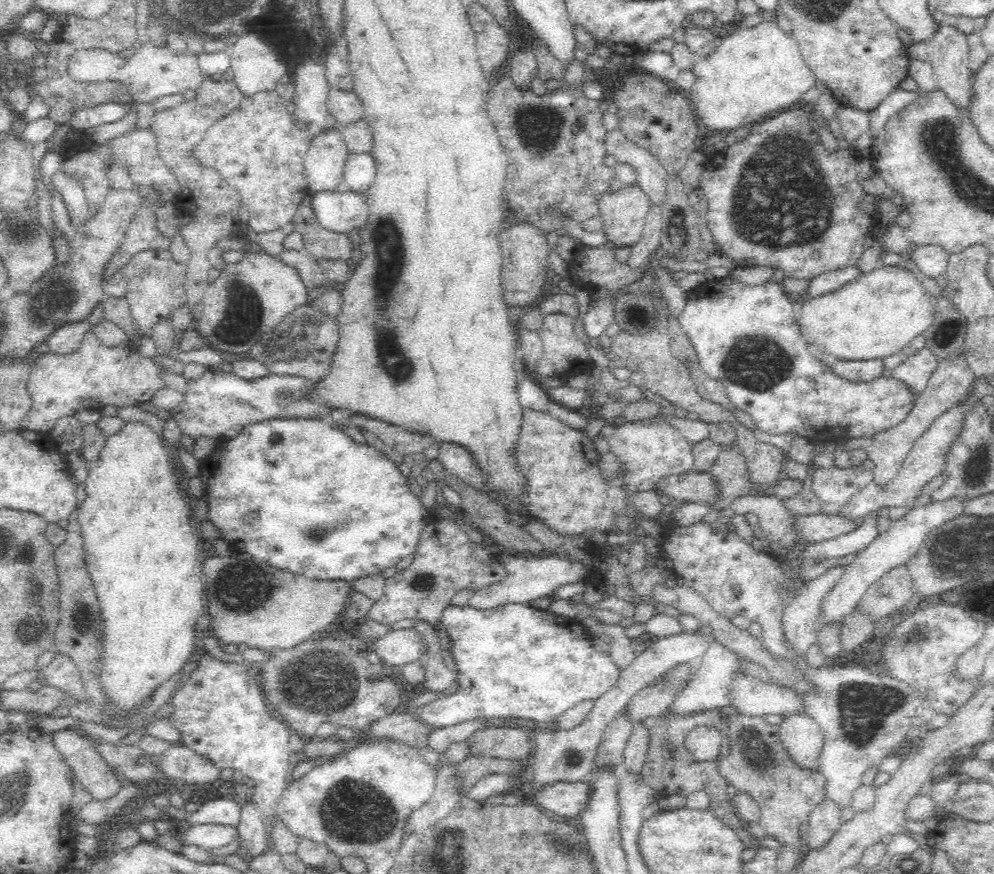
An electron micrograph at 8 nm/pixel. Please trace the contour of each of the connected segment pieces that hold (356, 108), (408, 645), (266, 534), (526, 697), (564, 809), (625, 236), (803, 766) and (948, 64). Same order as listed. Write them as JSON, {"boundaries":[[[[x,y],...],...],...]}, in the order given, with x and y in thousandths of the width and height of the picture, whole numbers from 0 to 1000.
{"boundaries":[[[[332,100],[328,108],[327,121],[342,144],[362,137],[365,128],[362,113],[355,103],[346,104]]],[[[414,720],[391,721],[370,737],[371,746],[376,747],[383,759],[396,762],[399,767],[423,751],[423,728]]],[[[311,477],[289,479],[267,479],[248,486],[236,501],[226,503],[213,516],[212,521],[201,527],[199,547],[203,566],[207,570],[209,586],[207,595],[221,611],[219,617],[227,618],[233,633],[252,636],[252,640],[266,643],[273,651],[294,654],[294,658],[315,665],[343,664],[352,668],[359,661],[374,659],[394,650],[404,638],[420,628],[427,603],[433,597],[433,588],[426,581],[423,571],[412,561],[410,543],[404,542],[400,530],[383,519],[376,510],[357,508],[344,492],[330,490],[332,483]]],[[[469,691],[449,695],[444,707],[445,717],[451,720],[458,735],[458,762],[460,780],[465,792],[449,795],[428,805],[419,816],[419,825],[433,836],[451,833],[475,824],[475,822],[531,822],[541,826],[560,824],[561,819],[584,804],[602,801],[620,785],[625,764],[613,752],[597,740],[596,728],[579,708],[552,701],[533,691],[508,691],[507,693],[481,698]]],[[[593,895],[581,897],[559,897],[557,902],[551,902],[539,910],[539,918],[544,927],[553,929],[553,932],[565,938],[577,938],[577,943],[590,929],[594,915],[598,913],[598,899]]],[[[639,212],[606,224],[601,232],[605,265],[617,283],[636,283],[646,265],[648,247],[655,229]]],[[[809,819],[789,824],[785,831],[785,847],[801,879],[819,886],[827,881],[823,870],[829,854],[829,840],[819,824]]],[[[947,27],[947,33],[937,49],[934,49],[931,54],[916,51],[911,56],[915,65],[937,71],[944,88],[943,100],[949,103],[959,117],[962,117],[962,120],[975,124],[974,112],[976,112],[979,82],[975,74],[976,54],[972,38],[966,37],[958,29]]]]}

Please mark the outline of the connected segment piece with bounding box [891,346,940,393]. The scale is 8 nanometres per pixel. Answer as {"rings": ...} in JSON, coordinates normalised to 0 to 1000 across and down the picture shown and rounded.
{"rings":[[[930,396],[897,424],[896,430],[908,435],[915,444],[927,450],[932,444],[945,414],[940,403]]]}

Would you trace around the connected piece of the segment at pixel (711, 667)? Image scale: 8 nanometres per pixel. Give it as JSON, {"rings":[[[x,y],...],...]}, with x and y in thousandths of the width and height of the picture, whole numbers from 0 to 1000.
{"rings":[[[710,724],[706,727],[708,736],[710,736],[710,746],[708,751],[704,751],[706,755],[701,756],[702,769],[697,773],[698,778],[693,780],[693,784],[682,795],[682,799],[674,805],[674,810],[670,812],[670,819],[672,822],[686,822],[686,819],[698,819],[698,817],[706,817],[706,815],[712,815],[716,810],[726,810],[730,805],[730,796],[728,796],[728,787],[732,783],[732,778],[736,776],[738,771],[738,747],[731,745],[728,740],[724,739],[723,735],[717,731],[708,729]]]}

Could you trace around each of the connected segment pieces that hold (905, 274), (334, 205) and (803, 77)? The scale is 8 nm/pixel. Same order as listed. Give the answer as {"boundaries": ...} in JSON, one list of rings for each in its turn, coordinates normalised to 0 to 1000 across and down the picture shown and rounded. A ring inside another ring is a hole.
{"boundaries":[[[[876,300],[869,314],[834,336],[814,341],[801,351],[804,390],[813,402],[830,413],[869,414],[902,405],[938,370],[939,352],[935,338],[921,316],[907,304],[890,305]]],[[[347,216],[325,220],[315,225],[315,245],[324,261],[349,269],[369,257],[367,225]]],[[[769,17],[764,29],[756,33],[737,34],[725,48],[722,48],[719,56],[712,64],[700,68],[695,78],[698,84],[699,95],[692,106],[692,114],[697,126],[699,136],[718,153],[724,151],[737,152],[742,146],[755,144],[759,140],[781,134],[791,128],[798,119],[804,117],[804,112],[816,100],[824,100],[817,81],[805,65],[803,53],[796,39],[789,39],[781,29],[776,18]]]]}

